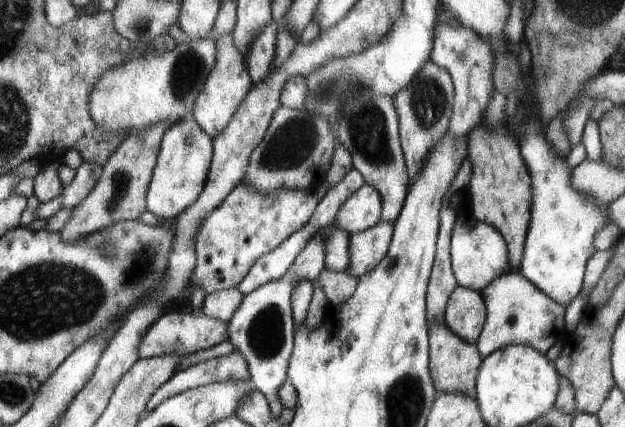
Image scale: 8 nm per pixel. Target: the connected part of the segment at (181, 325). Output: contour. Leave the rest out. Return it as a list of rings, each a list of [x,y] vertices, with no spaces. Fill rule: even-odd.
[[[164,312],[159,320],[156,320],[147,328],[137,347],[140,359],[150,359],[165,355],[192,355],[200,350],[214,348],[224,341],[228,341],[229,324],[203,313],[190,312]]]

